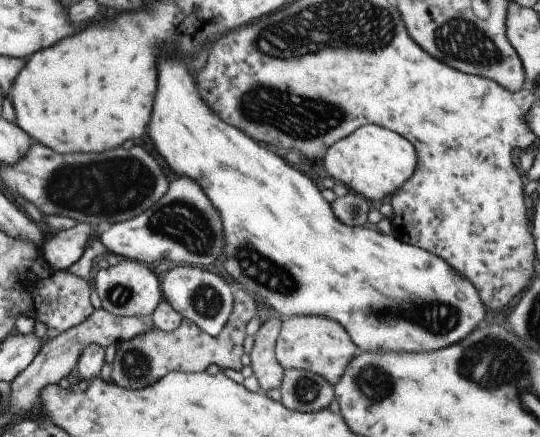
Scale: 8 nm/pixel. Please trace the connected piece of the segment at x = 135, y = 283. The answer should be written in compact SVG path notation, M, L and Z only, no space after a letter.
M119 258L117 265L97 271L95 279L93 279L93 287L95 287L94 291L97 292L101 300L101 308L116 317L150 315L164 297L161 293L161 285L157 281L151 266L123 258Z

